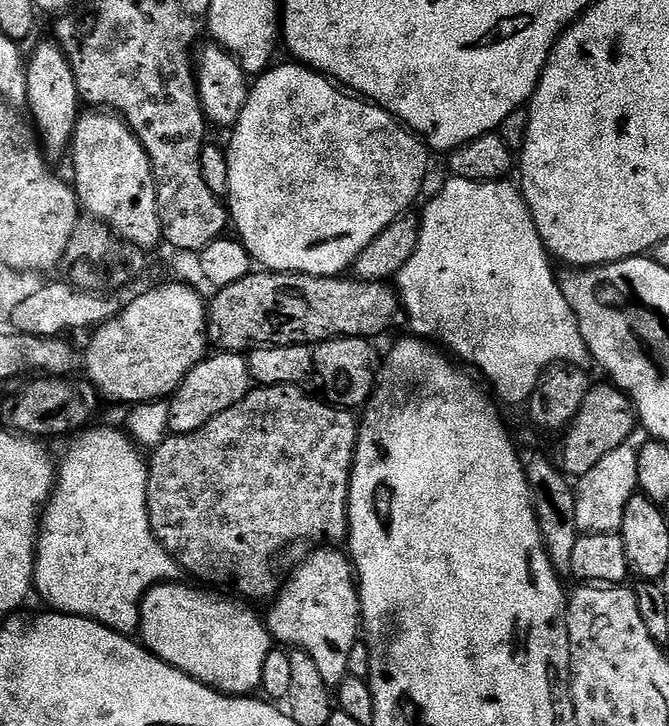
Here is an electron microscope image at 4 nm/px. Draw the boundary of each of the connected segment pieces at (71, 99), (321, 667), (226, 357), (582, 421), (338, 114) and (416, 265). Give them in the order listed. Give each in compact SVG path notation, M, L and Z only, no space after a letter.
M59 43L40 44L33 50L27 61L28 77L26 78L26 109L32 115L31 123L36 123L35 131L40 131L39 139L49 153L60 152L69 147L76 134L76 117L82 108L80 91L74 82L74 70L61 50Z
M320 546L297 566L288 581L283 581L271 601L266 623L273 641L280 640L292 650L310 654L318 674L330 686L343 682L350 666L350 650L362 632L360 594L351 559L343 551L331 552L331 547Z
M217 351L215 355L209 355L199 364L195 364L184 375L179 388L171 393L172 404L169 403L167 409L168 427L173 433L183 434L198 430L206 422L210 422L210 418L214 418L235 400L240 399L242 393L249 387L248 364L241 353Z
M614 386L589 387L582 398L576 416L563 433L564 445L560 448L558 464L569 477L579 478L588 473L610 450L618 450L629 443L632 431L638 428L638 420L628 399Z
M299 62L277 63L269 67L267 72L261 72L255 77L249 87L246 106L238 118L238 122L231 129L232 141L226 144L228 165L230 166L230 190L226 197L226 207L230 213L231 223L234 225L235 235L244 249L251 254L253 261L261 269L270 272L291 272L302 276L334 276L341 274L355 265L357 258L390 226L399 216L405 215L408 208L420 196L424 188L424 179L428 176L429 149L415 132L409 132L400 121L384 108L378 107L355 94L349 94L343 87L337 86L329 77L305 68Z
M448 178L448 181L444 184L444 189L440 192L440 196L434 197L425 206L424 216L419 217L418 246L414 250L410 262L406 262L406 266L402 266L402 270L394 277L394 288L398 293L402 312L408 315L408 328L412 331L409 333L413 337L424 342L435 342L437 345L445 344L449 348L447 351L457 361L465 360L466 363L473 364L488 379L489 386L496 391L497 397L495 396L495 399L497 401L509 400L510 403L516 404L519 400L521 403L532 392L533 385L549 368L563 365L565 362L572 362L568 360L578 359L580 352L582 356L582 341L580 332L576 329L576 320L569 313L568 303L565 302L564 296L560 292L557 273L552 273L554 264L547 250L544 249L542 238L534 226L534 218L530 214L528 205L524 202L519 187L515 183L511 184L510 181L511 179L505 178L502 180L488 180L483 184L473 180Z

